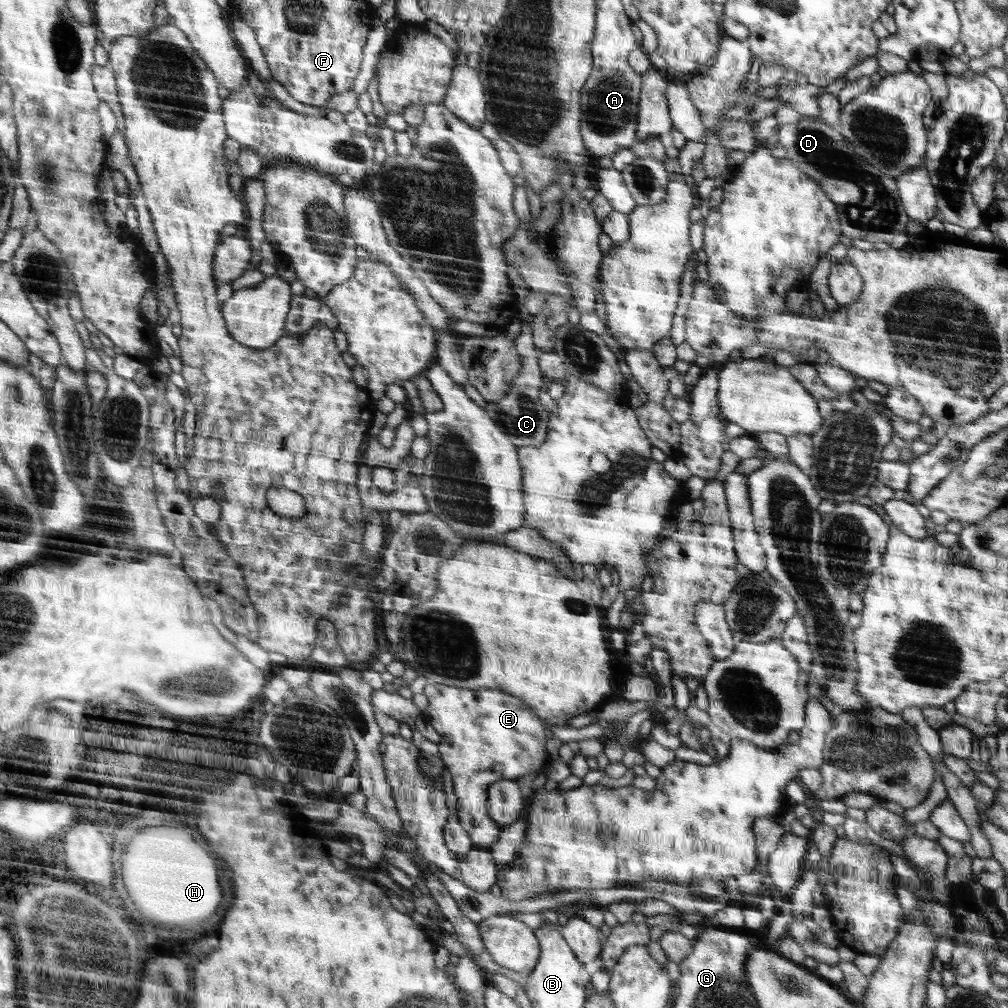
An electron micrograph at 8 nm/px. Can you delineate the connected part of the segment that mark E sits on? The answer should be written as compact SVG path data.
M429 682L423 690L424 696L428 699L426 710L421 712L424 721L442 736L438 743L438 752L446 769L452 775L454 794L457 798L457 814L462 828L468 832L474 846L490 848L499 841L505 833L502 826L486 812L486 790L490 784L508 779L518 780L520 774L537 773L538 768L544 764L546 750L546 724L538 718L538 715L528 707L528 704L516 696L500 690L486 689L461 689L455 686L446 686Z

